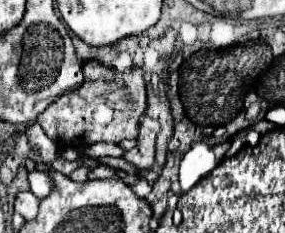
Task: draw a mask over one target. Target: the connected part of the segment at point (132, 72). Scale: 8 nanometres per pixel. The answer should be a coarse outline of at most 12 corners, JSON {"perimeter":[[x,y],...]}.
{"perimeter":[[84,63],[38,123],[60,147],[138,137],[146,83]]}

